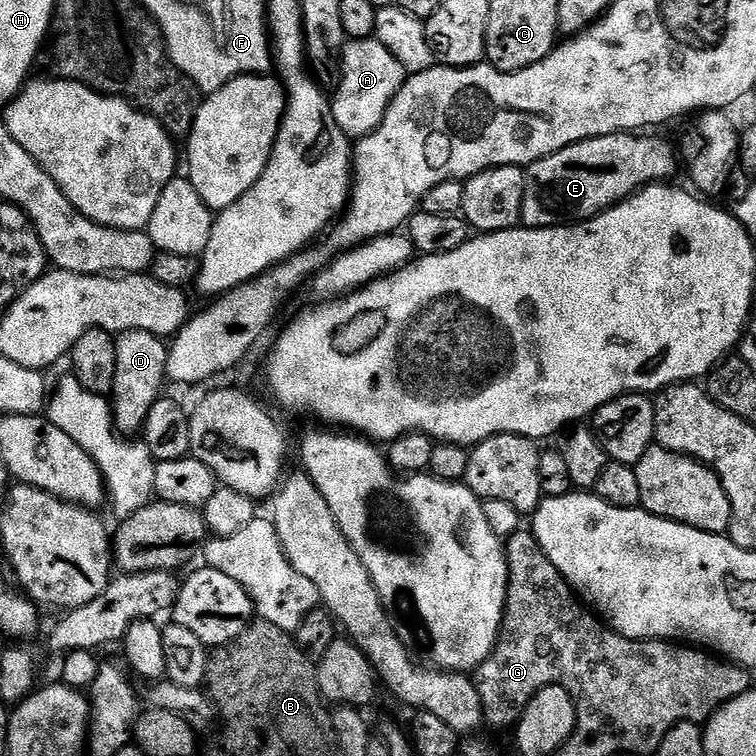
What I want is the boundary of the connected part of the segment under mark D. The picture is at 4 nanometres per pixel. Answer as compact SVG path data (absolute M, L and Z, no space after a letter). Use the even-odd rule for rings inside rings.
M121 332L116 336L118 370L114 374L114 386L110 393L112 418L115 431L132 438L143 429L150 414L150 406L161 399L160 392L166 385L168 375L169 345L149 332ZM136 432L136 433L135 433Z

